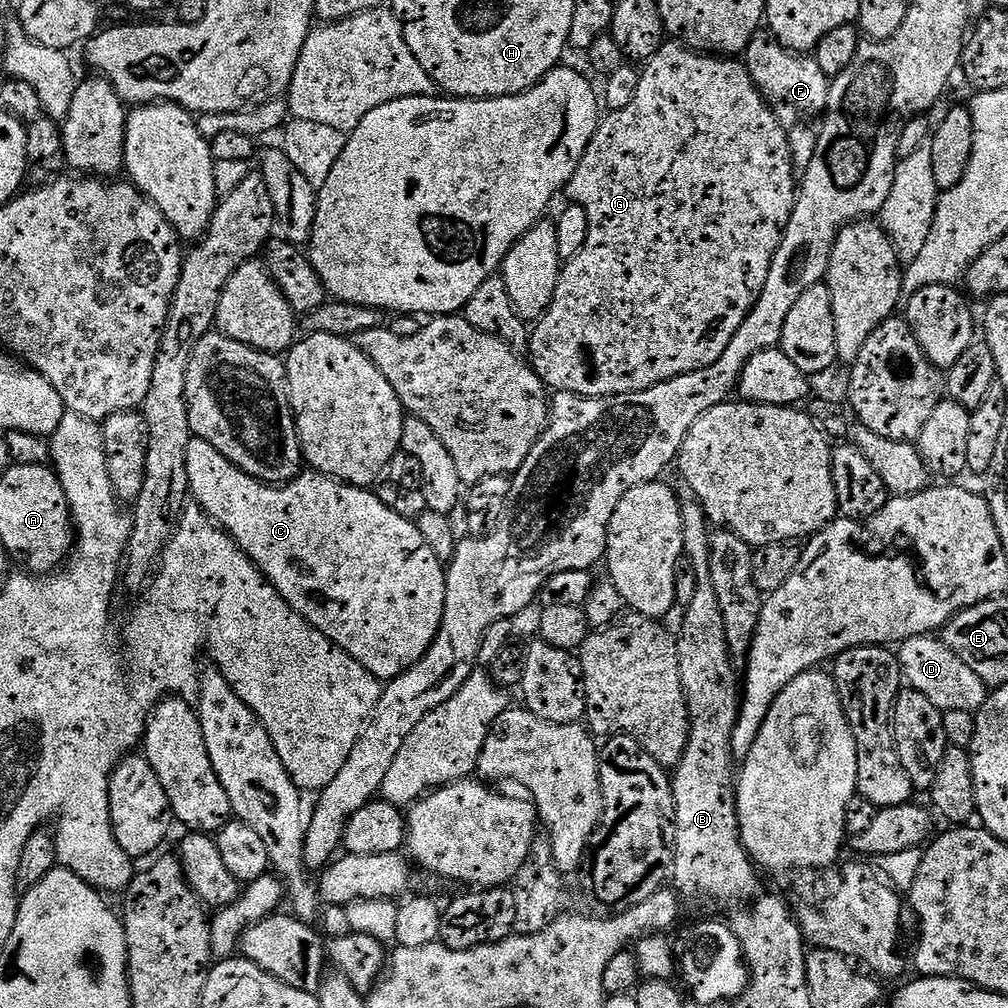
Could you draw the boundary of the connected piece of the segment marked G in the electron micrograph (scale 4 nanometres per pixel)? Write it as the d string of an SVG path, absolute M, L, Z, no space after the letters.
M687 46L675 47L661 48L659 54L643 65L637 92L625 109L609 111L601 119L567 189L567 199L586 210L586 242L580 253L561 267L558 286L548 311L535 321L530 332L530 367L549 389L556 392L573 392L576 396L634 394L718 362L718 358L722 358L722 350L730 346L730 338L738 334L749 310L756 305L762 286L766 286L766 274L770 274L782 230L790 222L790 214L796 205L798 174L790 162L785 125L768 109L768 103L754 86L747 68L736 58L705 54Z

